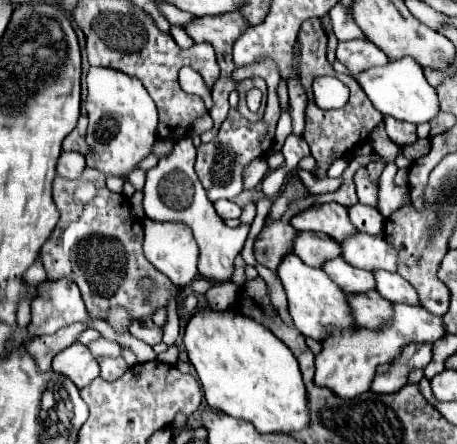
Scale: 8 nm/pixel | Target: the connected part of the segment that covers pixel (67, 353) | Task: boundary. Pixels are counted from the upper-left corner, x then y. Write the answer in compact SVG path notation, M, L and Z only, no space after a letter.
M76 342L76 344L68 346L66 350L62 350L60 354L56 354L56 358L52 362L52 370L68 376L78 388L86 386L90 380L100 376L98 360L90 354L88 346L84 346L80 342Z

